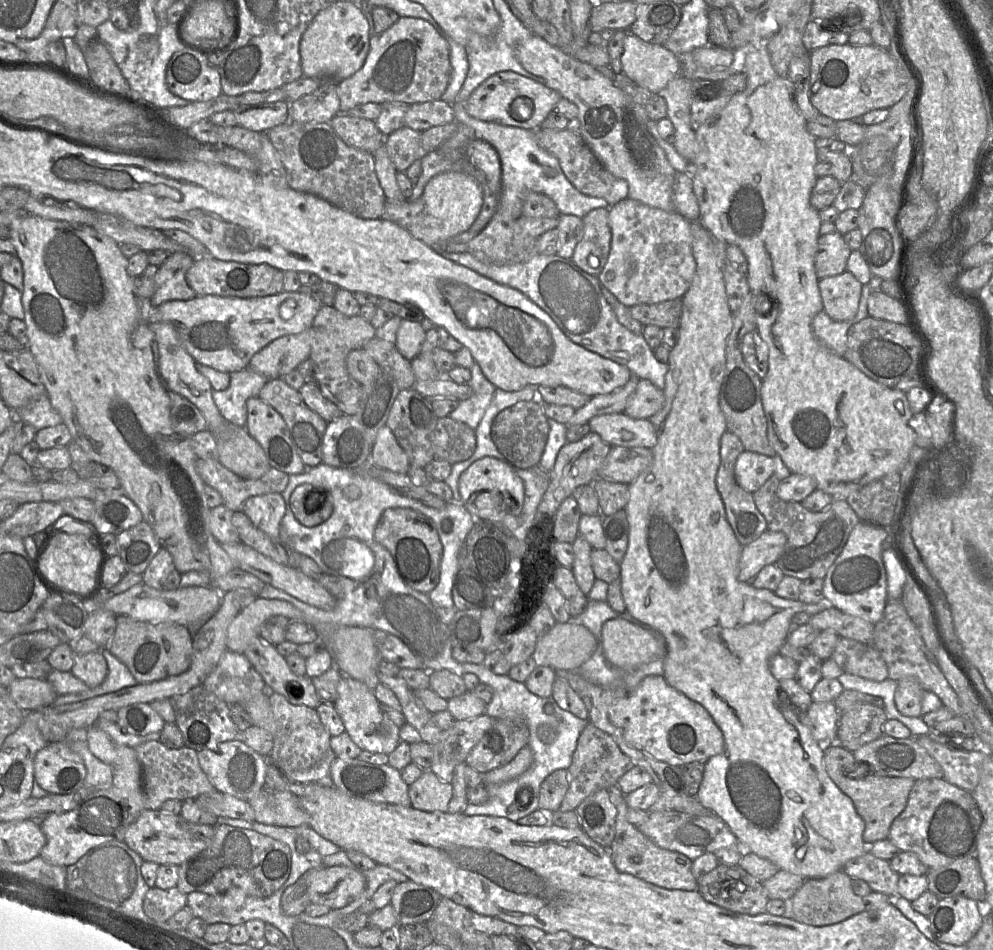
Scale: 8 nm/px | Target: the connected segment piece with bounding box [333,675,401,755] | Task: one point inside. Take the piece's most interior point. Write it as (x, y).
(365, 722)

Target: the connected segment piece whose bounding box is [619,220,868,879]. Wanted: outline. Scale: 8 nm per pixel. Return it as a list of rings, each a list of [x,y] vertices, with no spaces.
[[[691,221],[692,253],[696,261],[696,271],[691,284],[682,296],[682,312],[677,328],[677,341],[669,351],[667,361],[669,369],[665,375],[663,389],[665,404],[661,410],[650,417],[656,433],[657,443],[652,448],[653,461],[632,483],[628,485],[628,500],[625,506],[629,525],[629,539],[626,553],[620,562],[621,593],[626,611],[636,620],[648,626],[667,643],[666,655],[663,659],[662,677],[667,683],[689,699],[698,702],[712,716],[724,737],[724,749],[720,754],[712,756],[705,762],[703,779],[696,798],[705,808],[720,817],[739,841],[739,846],[749,852],[773,862],[779,870],[799,875],[804,879],[824,878],[832,873],[843,870],[845,864],[868,851],[863,841],[865,822],[858,814],[852,799],[842,792],[828,775],[823,761],[824,745],[815,740],[809,728],[800,722],[798,714],[790,701],[784,697],[779,681],[769,669],[769,659],[780,652],[787,642],[792,617],[799,612],[814,615],[813,604],[799,600],[789,600],[777,596],[773,591],[755,588],[748,582],[738,580],[739,561],[742,545],[729,524],[725,506],[716,487],[716,475],[720,464],[720,439],[726,432],[726,420],[719,403],[721,384],[725,373],[725,349],[727,338],[732,330],[733,316],[727,303],[723,272],[718,265],[713,247],[713,236],[700,221]]]

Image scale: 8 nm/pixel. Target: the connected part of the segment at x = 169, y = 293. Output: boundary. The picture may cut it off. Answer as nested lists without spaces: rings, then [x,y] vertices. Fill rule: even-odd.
[[[187,252],[169,254],[155,275],[155,292],[150,298],[153,308],[171,300],[190,300],[197,296],[186,281],[186,272],[194,261]]]

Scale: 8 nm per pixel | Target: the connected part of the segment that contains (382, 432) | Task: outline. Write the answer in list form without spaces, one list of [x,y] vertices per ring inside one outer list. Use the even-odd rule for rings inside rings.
[[[387,425],[377,431],[371,449],[371,462],[396,473],[406,474],[409,469],[409,458]]]

